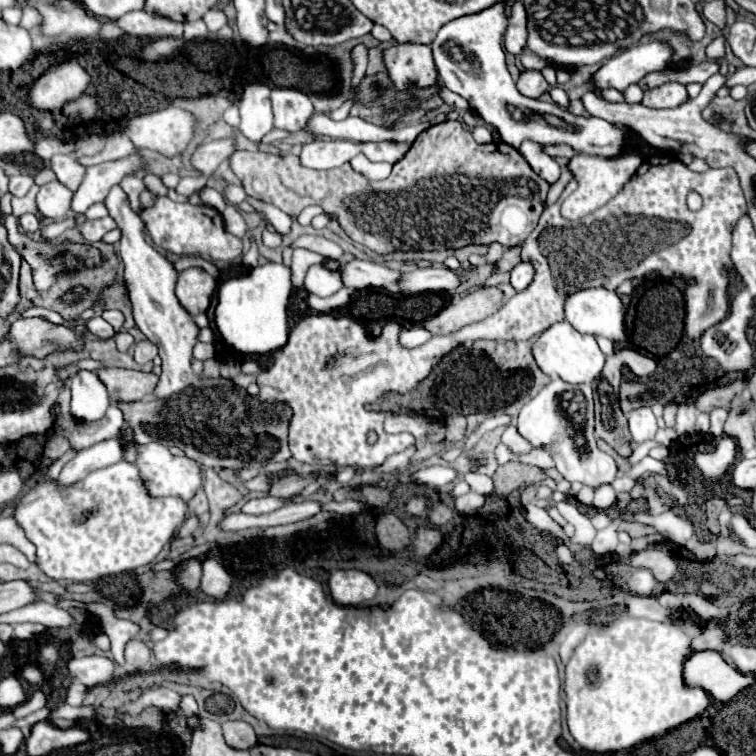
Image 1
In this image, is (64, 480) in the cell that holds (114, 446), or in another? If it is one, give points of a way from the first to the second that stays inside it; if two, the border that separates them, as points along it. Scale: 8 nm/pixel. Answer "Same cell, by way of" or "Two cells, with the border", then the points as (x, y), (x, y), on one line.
Same cell, by way of (89, 459)

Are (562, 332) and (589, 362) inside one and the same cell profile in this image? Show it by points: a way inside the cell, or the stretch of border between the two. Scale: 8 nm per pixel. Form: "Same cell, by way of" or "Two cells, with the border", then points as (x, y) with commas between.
Same cell, by way of (577, 348)

